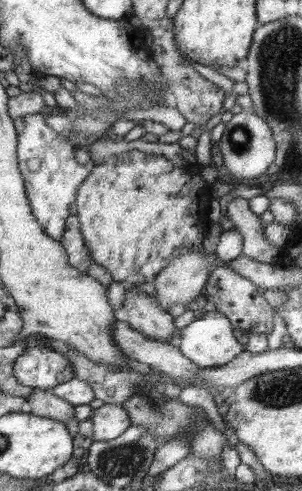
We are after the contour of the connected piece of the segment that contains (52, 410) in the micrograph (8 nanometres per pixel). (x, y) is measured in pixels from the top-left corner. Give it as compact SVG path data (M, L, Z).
M33 390L33 394L26 398L31 404L31 413L41 415L45 418L49 417L64 424L75 418L75 406L69 404L65 400L58 398L53 394L52 390Z

